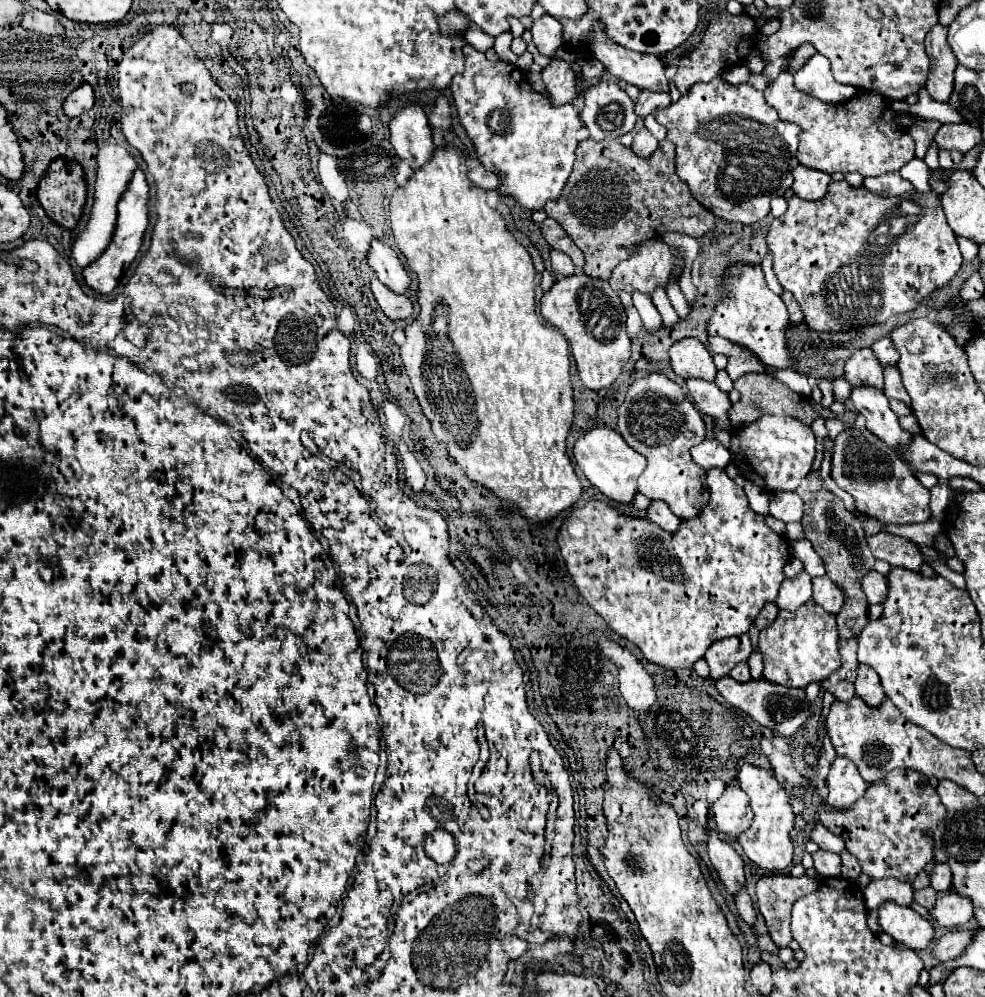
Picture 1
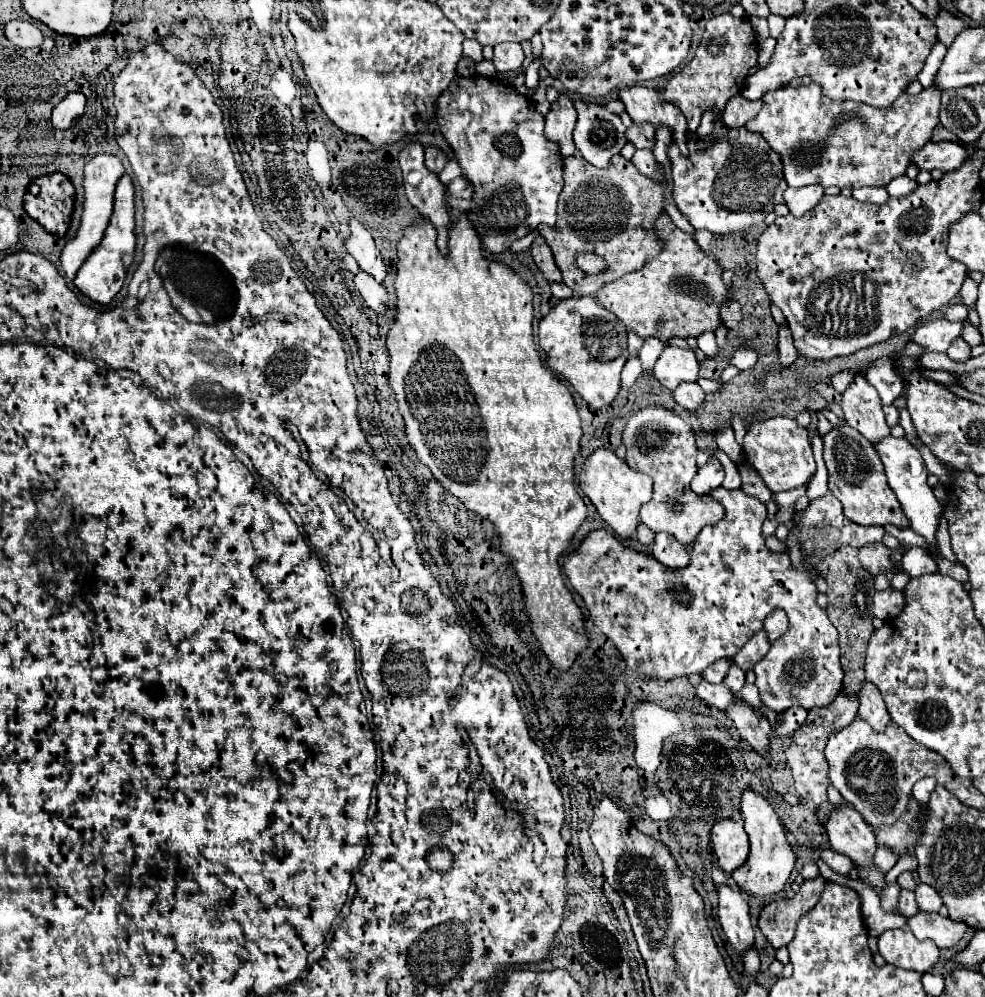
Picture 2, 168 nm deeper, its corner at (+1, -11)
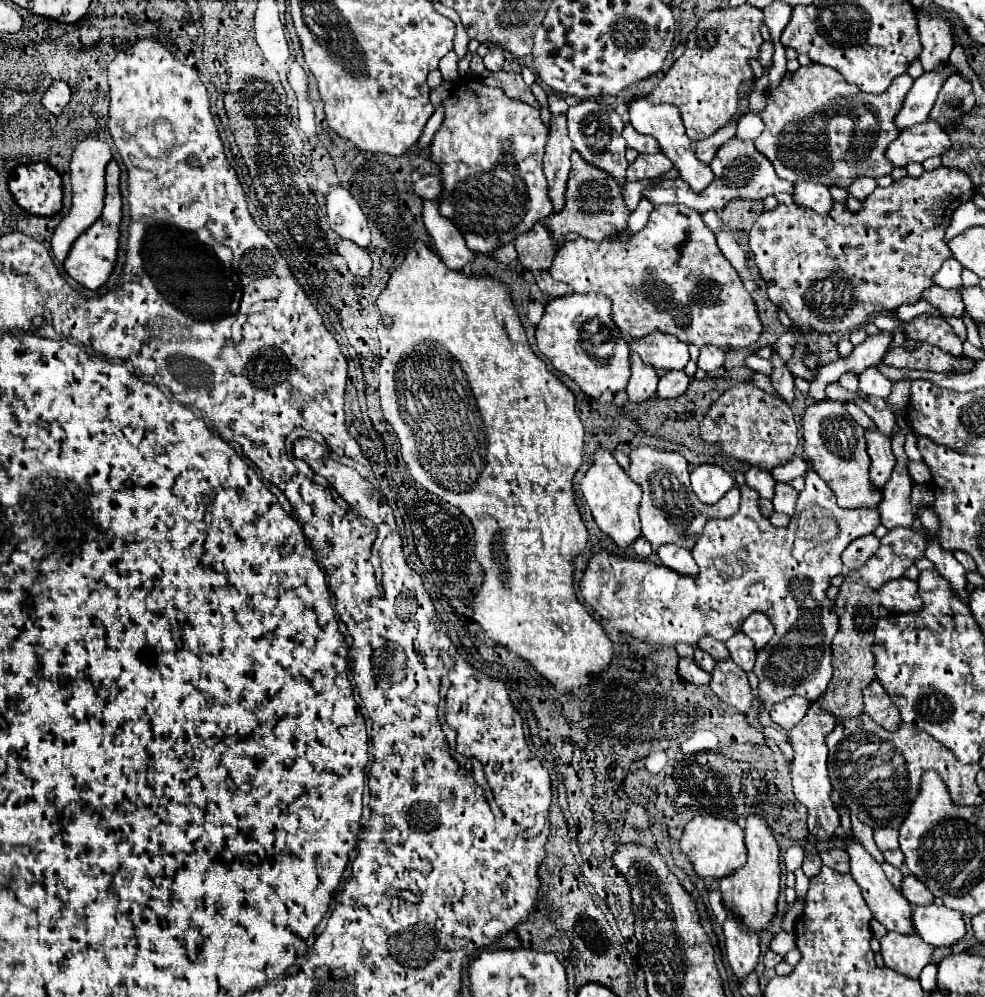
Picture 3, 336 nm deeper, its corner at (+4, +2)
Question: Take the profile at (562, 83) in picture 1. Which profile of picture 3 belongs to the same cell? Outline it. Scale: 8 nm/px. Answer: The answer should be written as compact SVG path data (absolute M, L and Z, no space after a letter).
M552 116L544 154L544 174L548 180L548 198L554 206L554 212L560 212L564 208L564 190L570 174L570 154L572 142L566 134L566 116Z

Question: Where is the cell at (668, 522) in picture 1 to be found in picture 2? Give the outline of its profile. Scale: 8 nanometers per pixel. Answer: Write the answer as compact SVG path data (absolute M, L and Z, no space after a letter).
M667 533L655 535L655 543L651 547L651 553L671 569L679 569L689 563L687 547L683 547L681 543L675 543L675 539L671 539L671 535L667 535Z

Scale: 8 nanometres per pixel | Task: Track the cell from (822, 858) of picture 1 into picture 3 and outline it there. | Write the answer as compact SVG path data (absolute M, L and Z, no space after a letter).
M790 846L786 852L784 852L784 864L786 864L786 870L788 872L794 872L802 866L802 860L804 860L804 850L802 846Z

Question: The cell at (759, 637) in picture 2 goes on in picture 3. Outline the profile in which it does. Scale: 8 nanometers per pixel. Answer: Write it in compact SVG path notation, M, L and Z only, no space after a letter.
M736 632L734 638L730 638L726 642L730 658L734 660L734 664L738 664L742 670L750 672L754 668L754 660L756 660L756 650L754 650L754 642L748 640L748 636L744 636L742 632Z

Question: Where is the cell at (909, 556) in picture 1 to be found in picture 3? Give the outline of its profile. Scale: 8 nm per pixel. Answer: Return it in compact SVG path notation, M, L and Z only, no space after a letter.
M868 534L864 538L856 538L848 544L848 548L844 550L842 554L842 564L848 568L848 570L858 570L860 566L866 564L866 560L876 554L880 546L880 540L874 536L874 534Z

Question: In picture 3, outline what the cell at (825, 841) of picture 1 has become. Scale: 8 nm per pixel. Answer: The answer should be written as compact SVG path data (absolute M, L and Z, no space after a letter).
M832 848L832 850L826 850L820 854L822 862L830 868L834 868L836 872L840 874L846 874L850 872L850 866L848 866L848 852L842 850L842 848Z

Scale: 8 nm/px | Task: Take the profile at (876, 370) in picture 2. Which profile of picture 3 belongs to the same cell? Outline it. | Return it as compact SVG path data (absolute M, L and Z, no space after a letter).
M870 366L868 370L864 370L860 374L860 390L866 392L868 396L878 396L878 398L886 398L890 394L892 382L888 378L884 378L874 366Z

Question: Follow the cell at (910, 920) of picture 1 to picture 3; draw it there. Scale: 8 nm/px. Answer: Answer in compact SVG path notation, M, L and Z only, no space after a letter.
M888 932L880 940L880 954L884 958L884 964L908 978L918 978L922 968L930 964L930 956L934 952L934 946L928 946L918 934L896 934Z

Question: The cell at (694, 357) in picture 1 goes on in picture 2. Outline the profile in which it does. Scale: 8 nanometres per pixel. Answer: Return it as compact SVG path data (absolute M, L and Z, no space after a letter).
M665 347L661 357L653 367L653 375L659 379L661 385L675 391L683 381L697 381L699 377L699 361L691 349L679 347Z

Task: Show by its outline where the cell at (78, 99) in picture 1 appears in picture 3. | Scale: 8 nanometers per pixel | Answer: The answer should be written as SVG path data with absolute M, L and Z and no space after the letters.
M52 82L52 86L44 92L44 98L40 102L48 112L58 116L62 108L68 104L68 100L70 100L70 86L66 82Z

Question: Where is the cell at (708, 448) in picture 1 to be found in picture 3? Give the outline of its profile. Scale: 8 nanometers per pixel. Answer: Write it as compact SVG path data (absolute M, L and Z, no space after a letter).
M702 464L694 468L690 474L690 482L694 494L704 504L718 502L736 484L734 478L724 468L710 466L710 464Z

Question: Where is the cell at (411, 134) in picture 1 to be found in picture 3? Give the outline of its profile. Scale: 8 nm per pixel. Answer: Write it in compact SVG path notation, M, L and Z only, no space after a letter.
M424 202L424 224L434 240L442 262L450 270L464 270L474 260L476 254L468 250L464 236L456 230L452 222L448 222L448 218L438 214L438 202Z

